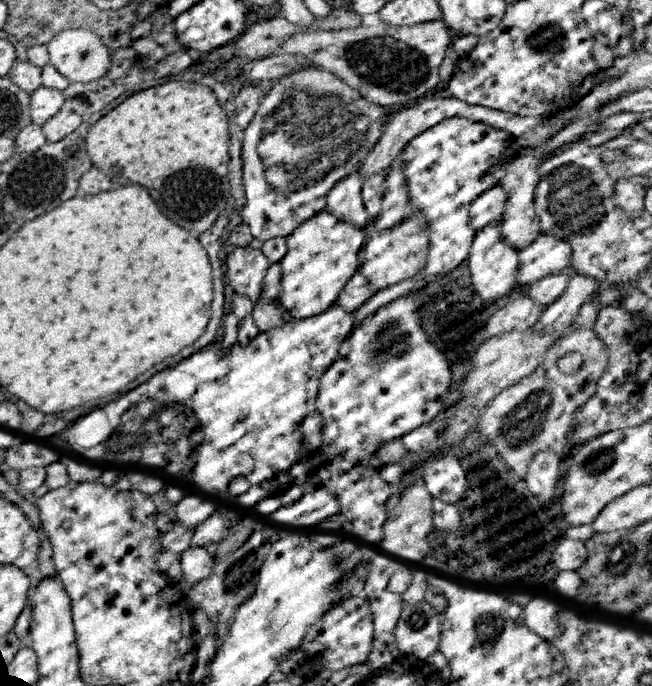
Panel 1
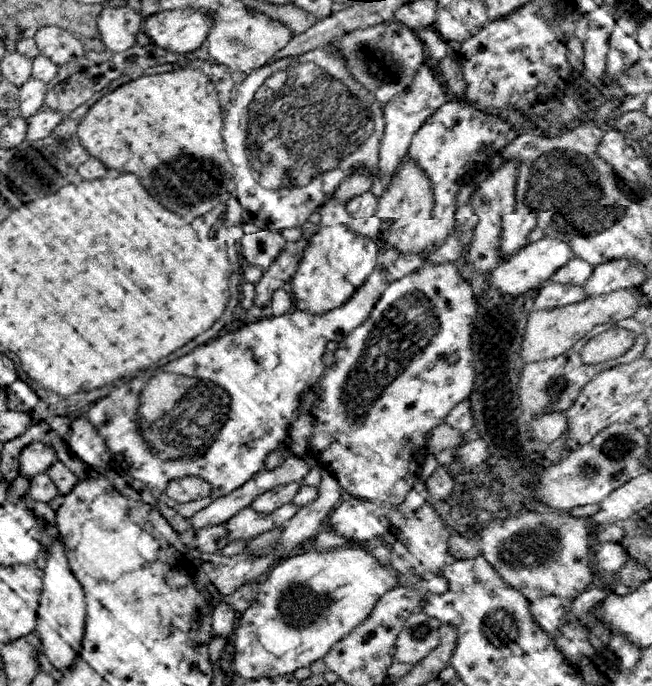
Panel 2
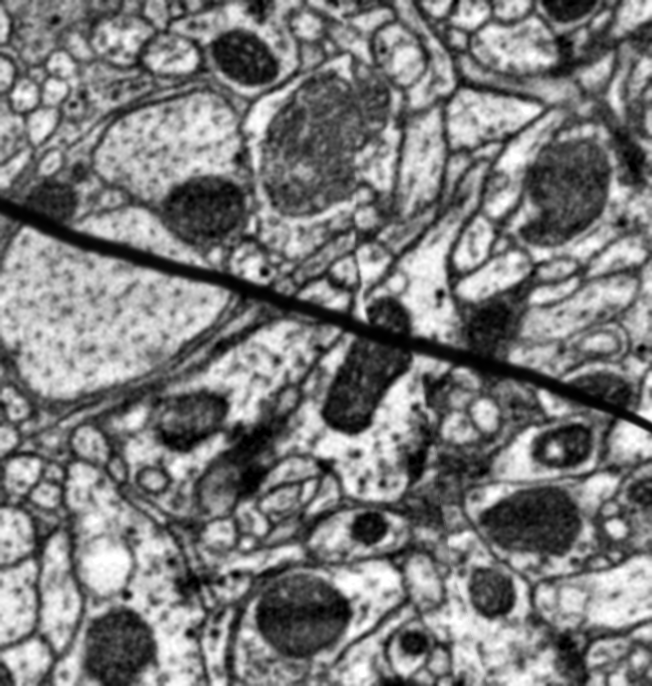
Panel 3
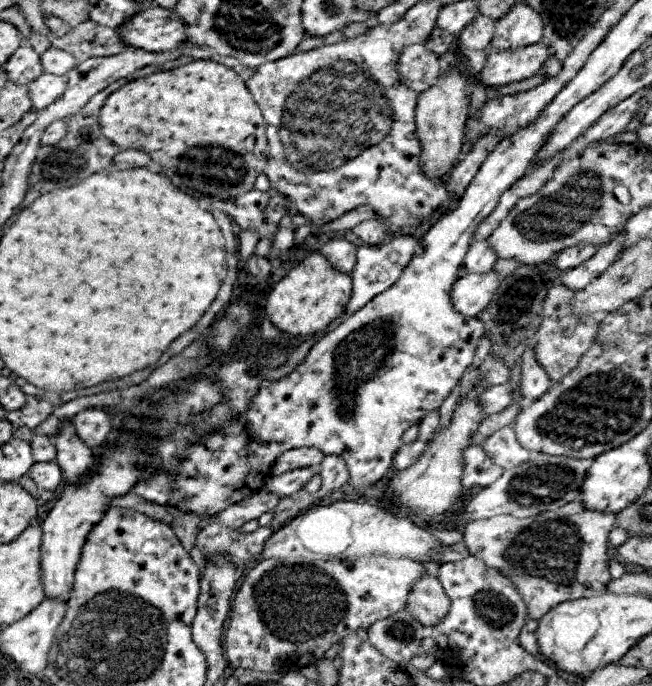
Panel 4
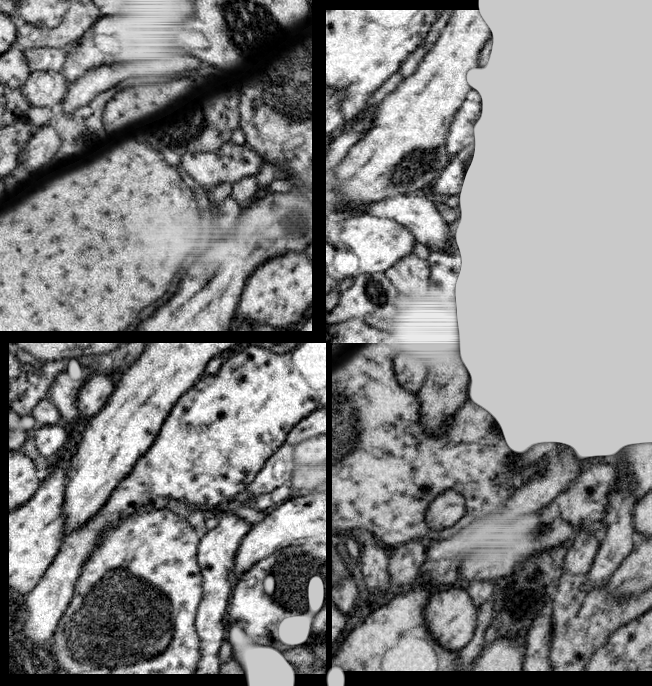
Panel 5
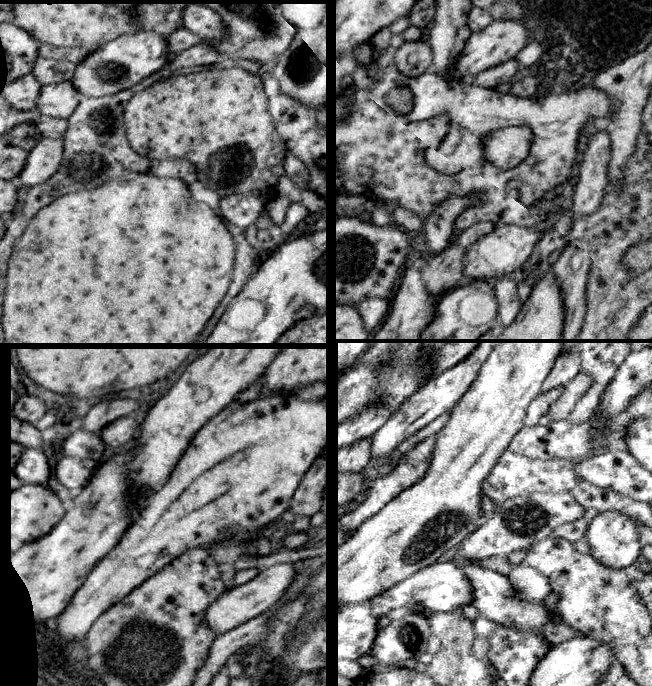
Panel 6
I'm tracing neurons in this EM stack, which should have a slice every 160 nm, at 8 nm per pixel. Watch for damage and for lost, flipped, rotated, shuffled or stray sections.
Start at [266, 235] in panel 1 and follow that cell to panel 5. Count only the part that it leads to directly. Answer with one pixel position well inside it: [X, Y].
[348, 446]

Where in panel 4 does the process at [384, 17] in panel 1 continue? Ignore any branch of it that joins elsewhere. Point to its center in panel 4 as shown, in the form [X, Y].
[454, 17]

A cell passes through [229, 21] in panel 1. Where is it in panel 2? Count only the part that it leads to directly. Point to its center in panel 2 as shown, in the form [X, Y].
[182, 31]

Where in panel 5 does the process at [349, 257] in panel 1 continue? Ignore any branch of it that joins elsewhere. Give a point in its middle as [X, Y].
[277, 295]

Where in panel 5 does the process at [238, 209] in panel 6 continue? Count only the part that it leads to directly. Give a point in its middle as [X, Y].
[234, 161]

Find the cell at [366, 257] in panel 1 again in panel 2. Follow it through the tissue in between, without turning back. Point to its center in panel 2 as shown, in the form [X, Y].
[404, 209]

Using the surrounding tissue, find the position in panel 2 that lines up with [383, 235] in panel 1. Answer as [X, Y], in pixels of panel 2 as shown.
[398, 228]

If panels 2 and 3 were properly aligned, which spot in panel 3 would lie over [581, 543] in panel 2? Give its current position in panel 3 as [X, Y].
[568, 517]

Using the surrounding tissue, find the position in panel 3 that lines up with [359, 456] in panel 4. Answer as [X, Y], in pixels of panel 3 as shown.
[368, 458]

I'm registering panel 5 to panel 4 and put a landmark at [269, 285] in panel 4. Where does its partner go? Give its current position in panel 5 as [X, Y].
[243, 257]

